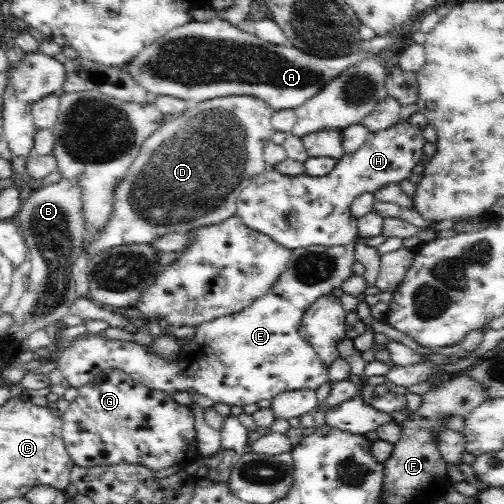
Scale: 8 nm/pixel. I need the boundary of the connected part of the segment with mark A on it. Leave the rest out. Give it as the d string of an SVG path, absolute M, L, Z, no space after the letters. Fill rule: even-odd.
M212 20L212 22L188 21L182 26L169 30L162 38L149 44L138 56L134 57L123 69L132 76L136 84L142 85L148 92L184 99L189 105L211 98L250 94L268 102L275 110L297 109L308 98L314 96L323 84L338 78L346 66L359 61L369 53L354 52L348 56L326 59L316 57L300 51L294 46L276 46L265 43L255 34L248 34L244 27L234 27L225 20Z

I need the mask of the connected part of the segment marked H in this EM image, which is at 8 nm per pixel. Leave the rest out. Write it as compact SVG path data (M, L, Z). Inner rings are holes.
M407 120L397 122L394 126L383 131L371 132L368 134L366 142L355 150L352 154L345 154L334 168L324 176L284 176L275 170L266 170L258 174L240 191L235 200L236 213L244 221L244 224L264 233L274 242L280 244L288 250L294 251L300 248L311 246L348 246L352 242L358 241L358 223L351 213L352 201L362 192L374 192L383 184L389 182L398 183L408 178L408 175L415 170L415 164L421 158L422 146L425 138L422 129L418 125L410 124Z

